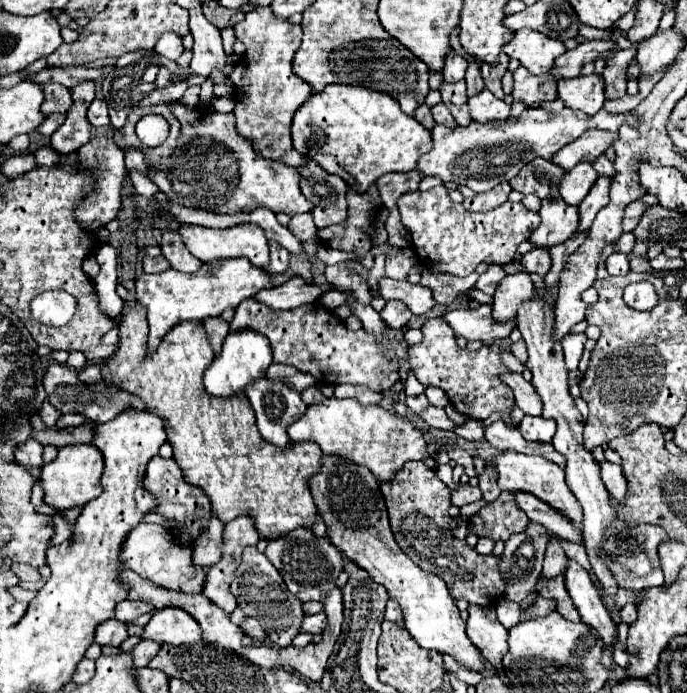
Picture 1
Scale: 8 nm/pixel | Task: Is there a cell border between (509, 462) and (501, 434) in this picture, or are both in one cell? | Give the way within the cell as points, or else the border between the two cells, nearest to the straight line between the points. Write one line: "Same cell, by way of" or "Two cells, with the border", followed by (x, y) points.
Two cells, with the border (499, 452), (510, 451), (525, 455), (538, 455), (544, 457), (547, 461), (552, 461), (554, 464), (559, 465), (559, 467), (564, 468)

